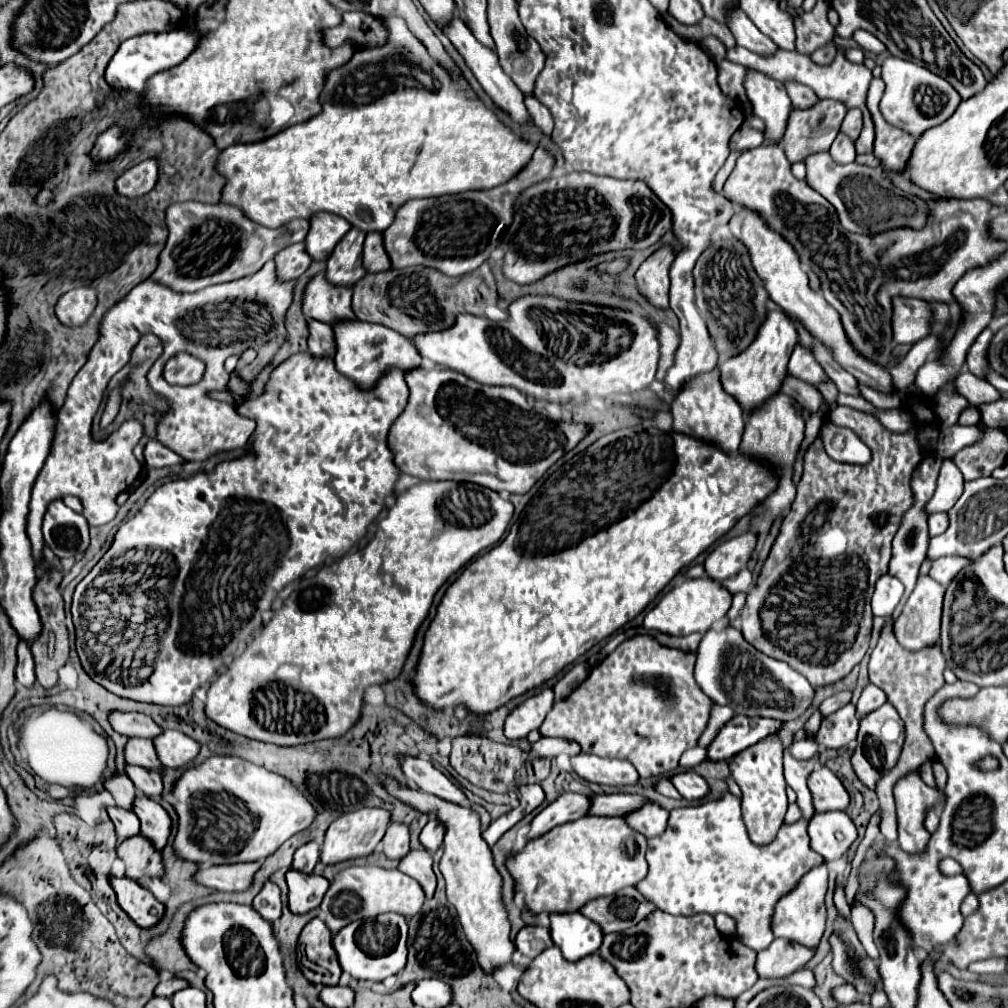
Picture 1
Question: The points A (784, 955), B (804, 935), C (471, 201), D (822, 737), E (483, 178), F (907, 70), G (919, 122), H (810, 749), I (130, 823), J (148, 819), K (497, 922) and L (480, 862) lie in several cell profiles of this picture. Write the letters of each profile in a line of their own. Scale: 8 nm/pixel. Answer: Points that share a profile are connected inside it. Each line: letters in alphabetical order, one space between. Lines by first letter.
A
B
C
D
E
F G
H
I
J
K L

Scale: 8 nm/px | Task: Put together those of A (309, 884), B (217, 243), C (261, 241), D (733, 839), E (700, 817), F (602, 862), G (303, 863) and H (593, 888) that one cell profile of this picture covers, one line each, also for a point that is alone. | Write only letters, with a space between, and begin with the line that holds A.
A
B C
D E
F H
G

